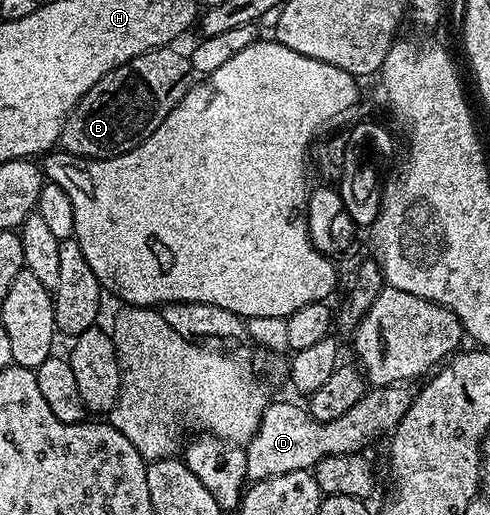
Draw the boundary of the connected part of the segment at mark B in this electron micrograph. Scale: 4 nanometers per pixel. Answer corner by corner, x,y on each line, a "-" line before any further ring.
178,48
149,50
96,80
72,108
62,129
61,149
77,158
111,158
132,152
132,148
148,140
196,81
189,57
174,49

